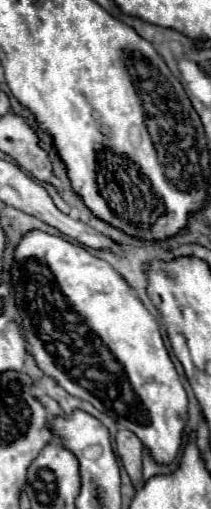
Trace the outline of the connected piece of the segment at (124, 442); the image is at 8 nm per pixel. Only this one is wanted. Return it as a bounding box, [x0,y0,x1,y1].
[117,430,143,488]

